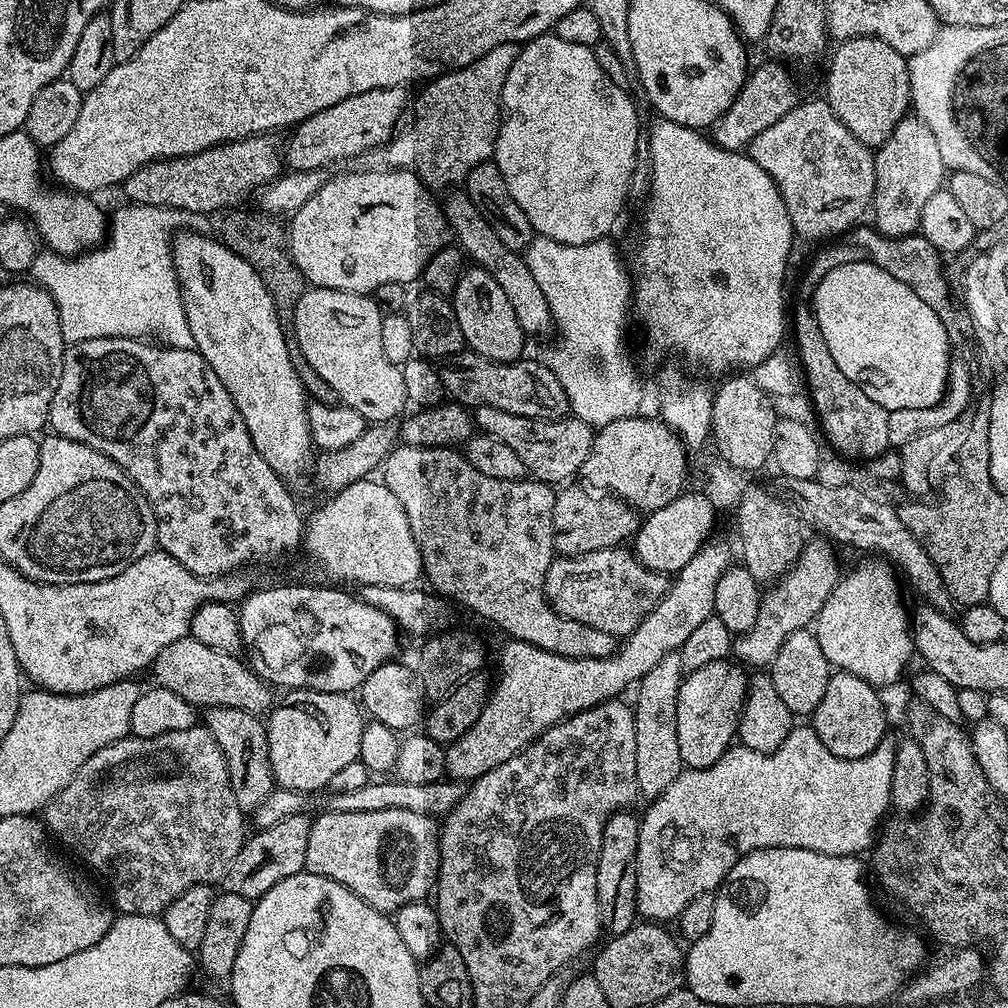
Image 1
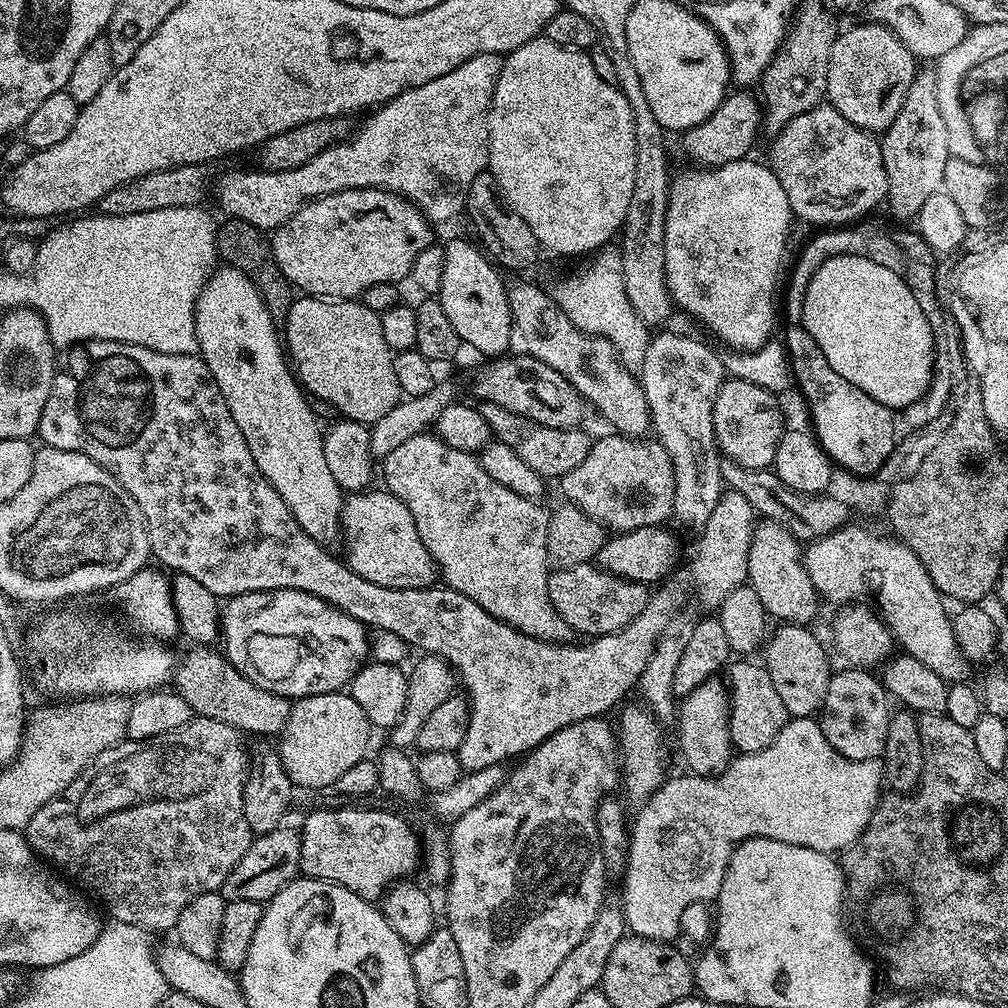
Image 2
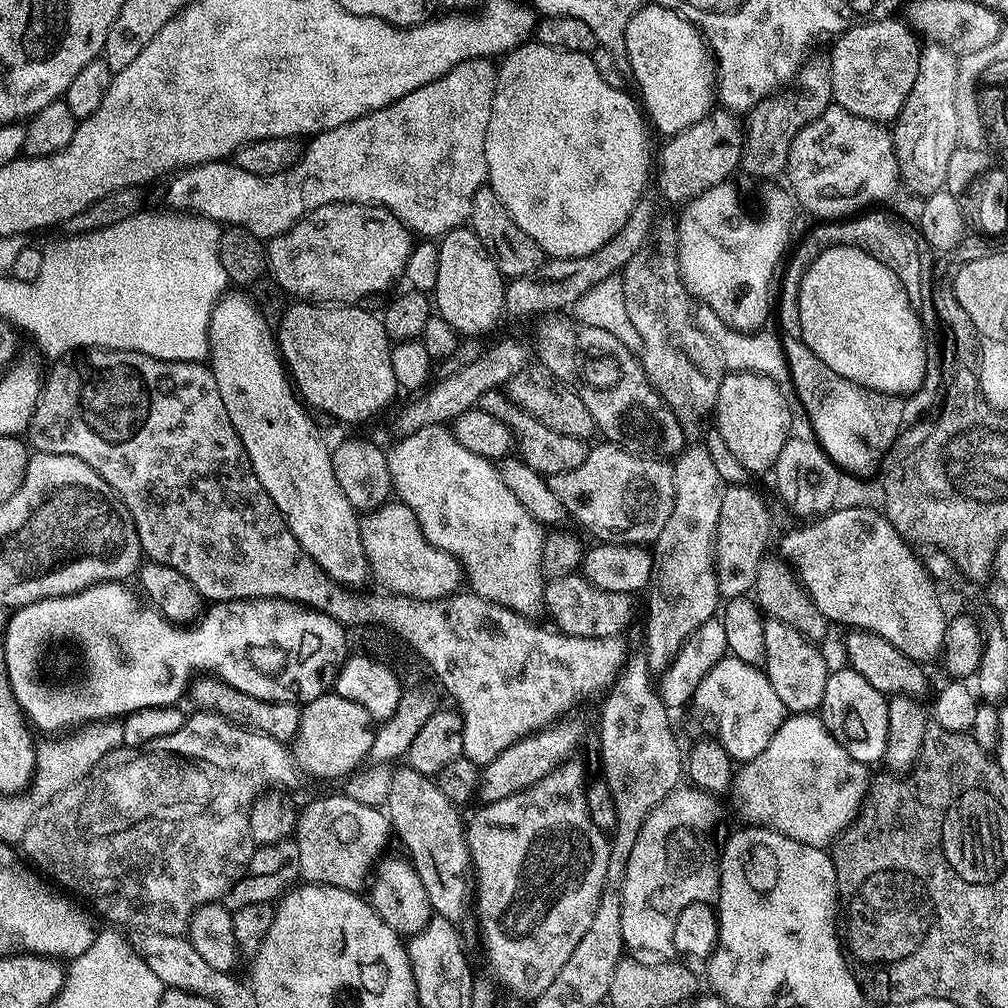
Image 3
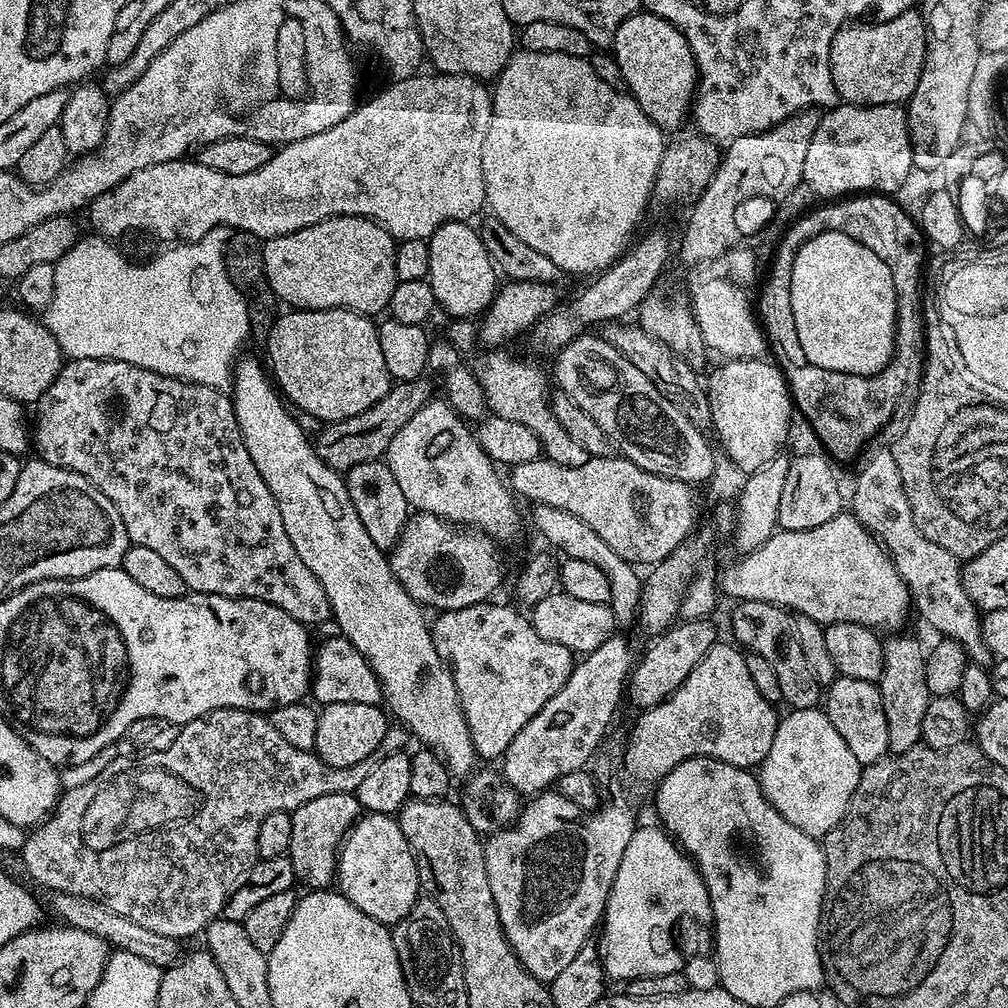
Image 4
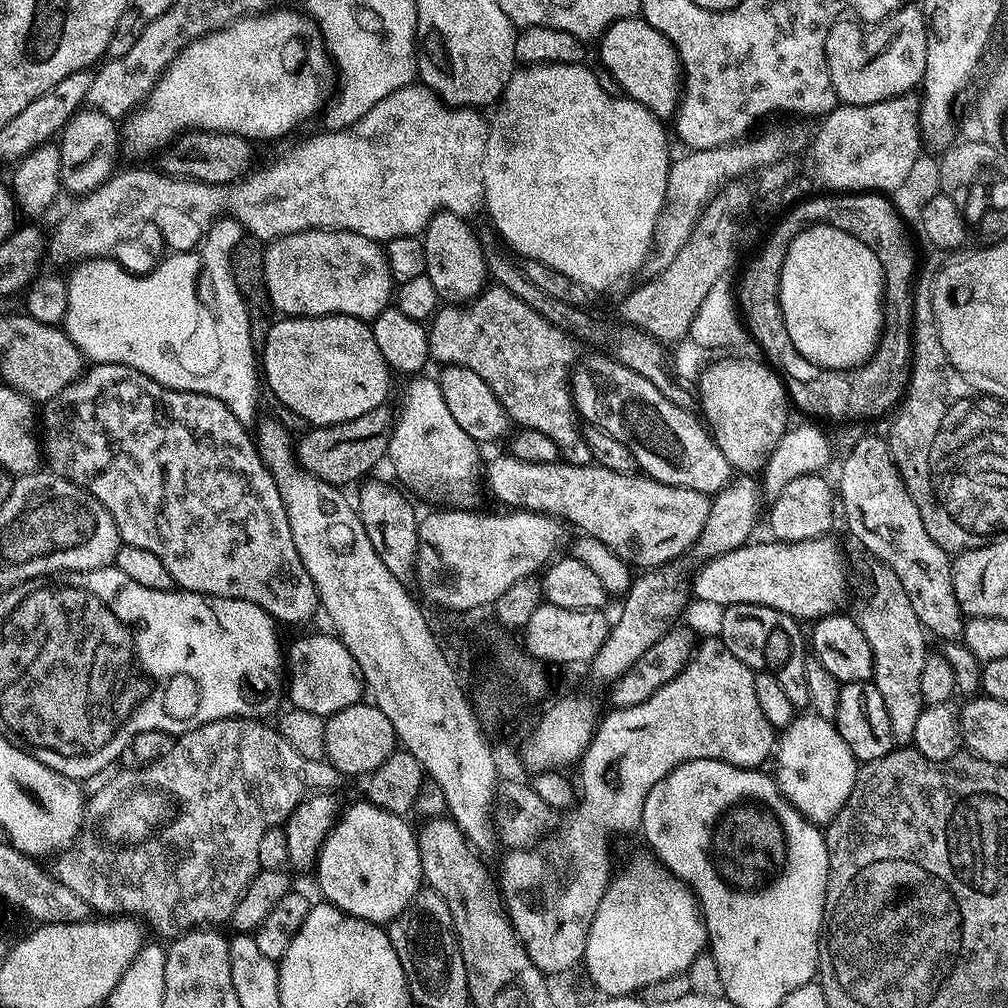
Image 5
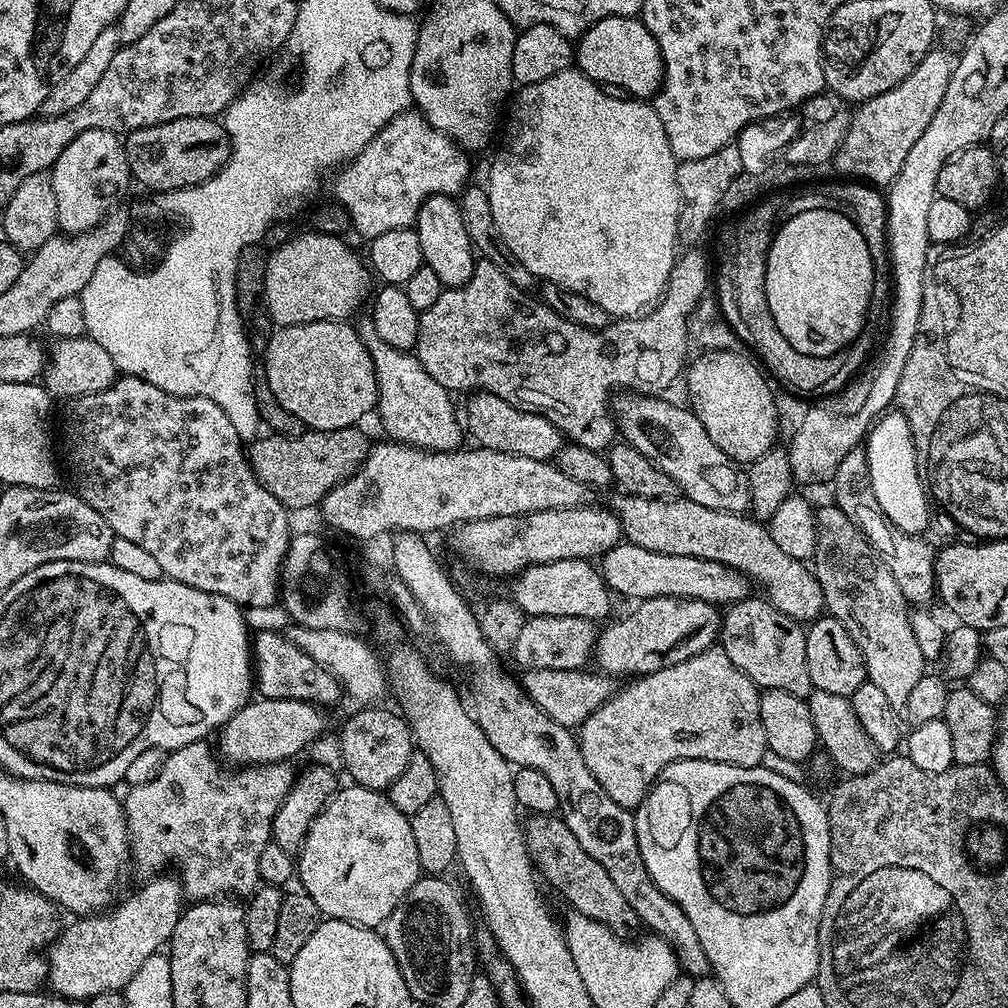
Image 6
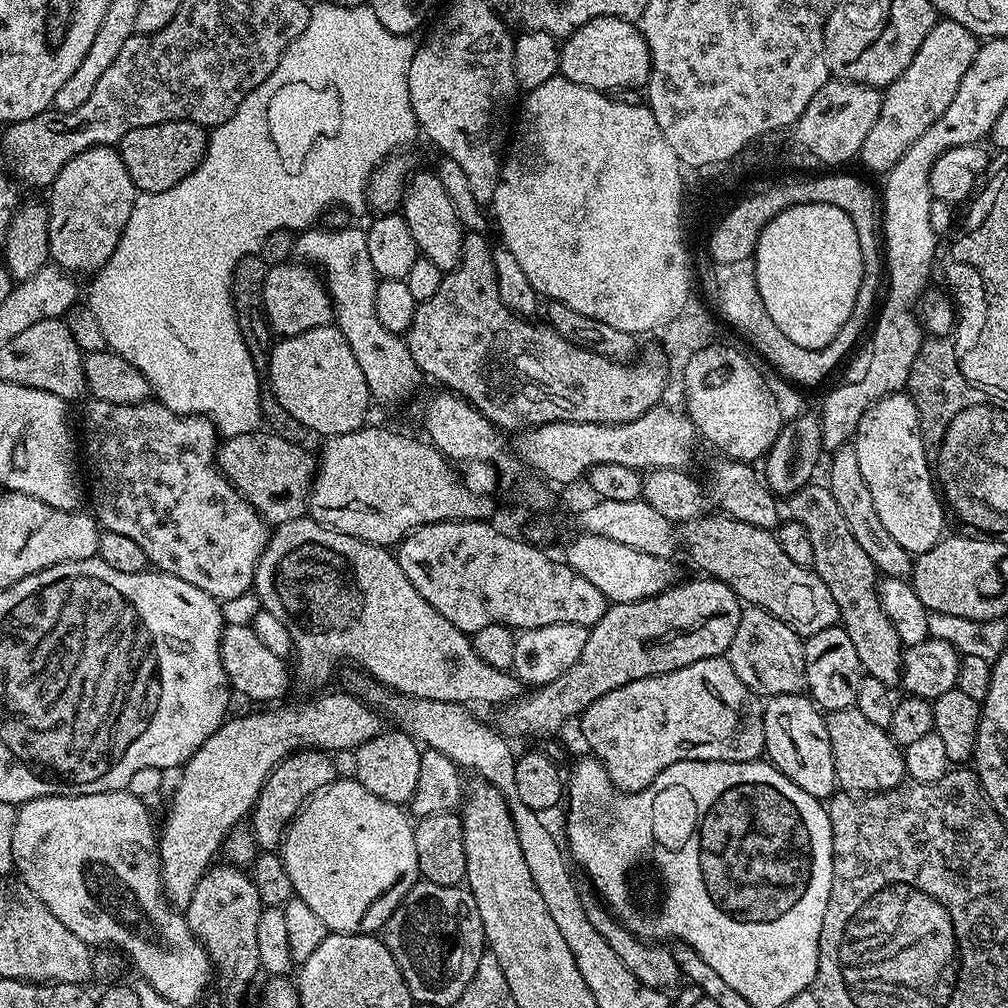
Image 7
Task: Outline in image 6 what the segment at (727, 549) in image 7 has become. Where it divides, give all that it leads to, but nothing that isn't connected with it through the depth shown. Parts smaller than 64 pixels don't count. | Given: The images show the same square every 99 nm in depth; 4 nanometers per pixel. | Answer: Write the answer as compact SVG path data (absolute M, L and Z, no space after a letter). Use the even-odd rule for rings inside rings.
M627 494L619 498L621 500L618 512L622 517L620 531L627 543L642 546L642 550L654 550L658 554L682 554L699 560L722 562L734 570L743 572L749 581L756 583L757 580L764 587L763 595L767 600L791 620L797 622L819 620L825 611L822 586L816 581L815 571L805 561L795 560L790 558L790 554L784 553L774 543L774 538L770 538L767 527L751 515L710 510L710 506L698 506L698 502L687 498L669 498L663 502L643 500Z

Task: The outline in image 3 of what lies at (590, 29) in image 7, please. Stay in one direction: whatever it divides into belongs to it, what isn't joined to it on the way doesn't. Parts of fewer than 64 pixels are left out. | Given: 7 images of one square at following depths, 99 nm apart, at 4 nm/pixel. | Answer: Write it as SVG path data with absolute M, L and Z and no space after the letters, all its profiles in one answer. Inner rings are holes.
M655 2L645 3L643 8L636 11L634 18L630 18L630 26L626 26L626 54L631 79L640 87L639 99L643 111L651 127L661 132L661 137L676 136L713 111L716 61L704 37L700 35L700 29L685 16L679 16L674 10L658 6Z

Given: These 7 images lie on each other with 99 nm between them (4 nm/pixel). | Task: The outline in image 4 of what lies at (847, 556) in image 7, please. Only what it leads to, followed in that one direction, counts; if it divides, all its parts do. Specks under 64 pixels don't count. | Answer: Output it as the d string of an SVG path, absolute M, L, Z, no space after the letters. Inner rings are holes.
M892 634L883 641L884 668L880 671L878 687L882 698L882 710L886 710L886 738L888 751L897 756L910 750L922 740L922 718L926 718L926 706L930 693L926 686L925 649L912 636Z

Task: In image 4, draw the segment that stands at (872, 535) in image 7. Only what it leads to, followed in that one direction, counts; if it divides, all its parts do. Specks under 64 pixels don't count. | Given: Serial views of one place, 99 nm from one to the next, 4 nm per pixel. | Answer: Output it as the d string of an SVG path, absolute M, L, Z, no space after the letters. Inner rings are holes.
M871 448L867 449L868 461L861 466L856 485L852 488L851 515L856 516L858 522L862 522L862 526L877 537L888 551L888 556L912 596L912 608L920 611L921 618L934 631L940 632L936 634L959 642L971 663L991 665L994 657L982 638L982 612L970 594L966 594L960 577L961 561L942 550L938 542L930 542L930 538L916 528L914 514L902 486L902 474L898 474L898 462L894 462L890 448Z

